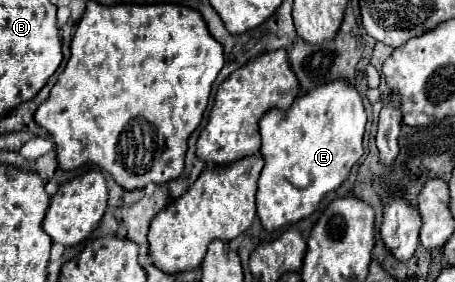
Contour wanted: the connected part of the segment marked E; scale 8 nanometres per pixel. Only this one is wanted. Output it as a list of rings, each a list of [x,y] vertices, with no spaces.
[[[345,80],[329,82],[325,86],[317,86],[309,90],[305,96],[295,98],[291,108],[279,110],[273,108],[263,114],[259,122],[261,132],[261,154],[265,158],[265,166],[261,170],[257,182],[257,216],[265,230],[277,230],[285,224],[299,222],[313,214],[321,198],[337,190],[349,176],[353,164],[363,156],[363,134],[365,134],[365,108],[359,92]]]

